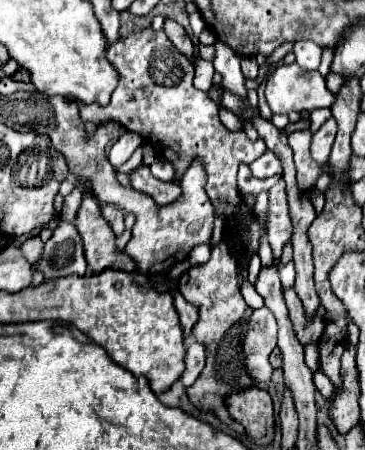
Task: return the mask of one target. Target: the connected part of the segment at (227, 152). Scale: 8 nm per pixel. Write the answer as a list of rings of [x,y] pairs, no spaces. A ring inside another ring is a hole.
[[[144,28],[136,34],[130,34],[128,38],[122,38],[118,40],[116,44],[112,44],[106,52],[110,64],[114,66],[114,70],[118,72],[118,86],[116,90],[112,92],[112,100],[102,106],[102,104],[84,104],[84,102],[78,102],[78,108],[80,108],[80,120],[82,122],[94,122],[94,124],[104,124],[104,122],[118,122],[120,126],[124,126],[126,130],[132,130],[132,132],[138,132],[144,140],[148,140],[154,150],[170,160],[176,168],[176,178],[174,182],[180,180],[184,168],[188,168],[190,160],[192,158],[202,158],[204,166],[206,166],[206,174],[208,174],[208,184],[206,184],[206,192],[214,204],[214,210],[216,214],[224,216],[226,218],[226,226],[224,226],[224,236],[226,240],[232,240],[232,234],[240,228],[248,228],[252,238],[250,238],[250,244],[248,248],[246,246],[236,246],[238,252],[240,252],[240,260],[244,258],[250,258],[250,250],[258,250],[258,236],[260,236],[260,224],[256,222],[256,218],[252,214],[248,216],[242,216],[238,212],[238,204],[242,202],[242,198],[238,196],[238,190],[236,190],[236,172],[238,172],[238,164],[240,162],[254,162],[256,158],[259,158],[266,150],[267,147],[262,139],[258,139],[253,142],[248,139],[248,136],[238,130],[238,132],[230,132],[218,118],[218,106],[208,98],[206,92],[200,92],[194,88],[192,84],[192,78],[194,78],[194,64],[190,58],[186,58],[178,48],[174,48],[174,44],[170,44],[168,36],[164,34],[164,30],[160,32],[154,32],[152,28]]]

